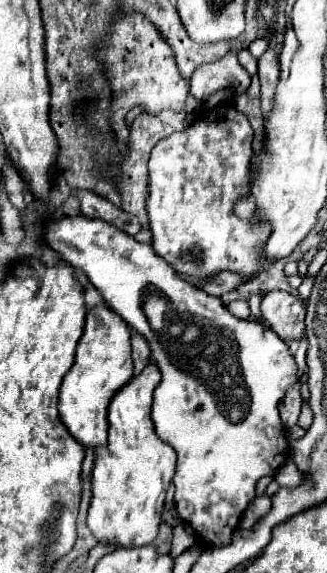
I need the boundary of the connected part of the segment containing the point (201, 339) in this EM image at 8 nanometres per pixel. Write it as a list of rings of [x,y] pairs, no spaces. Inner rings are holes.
[[[83,215],[63,217],[47,225],[45,241],[63,261],[81,269],[103,295],[105,303],[147,339],[151,359],[161,371],[161,383],[153,393],[151,417],[159,439],[169,443],[177,453],[177,471],[173,475],[177,515],[193,529],[201,545],[227,547],[243,511],[255,497],[257,481],[265,475],[275,475],[289,457],[289,441],[279,417],[279,403],[287,389],[299,381],[299,367],[287,343],[261,321],[233,317],[219,297],[211,297],[179,277],[151,245],[135,241],[131,235],[105,221],[85,219]],[[151,295],[161,297],[165,303],[163,327],[151,327],[143,311]]]

